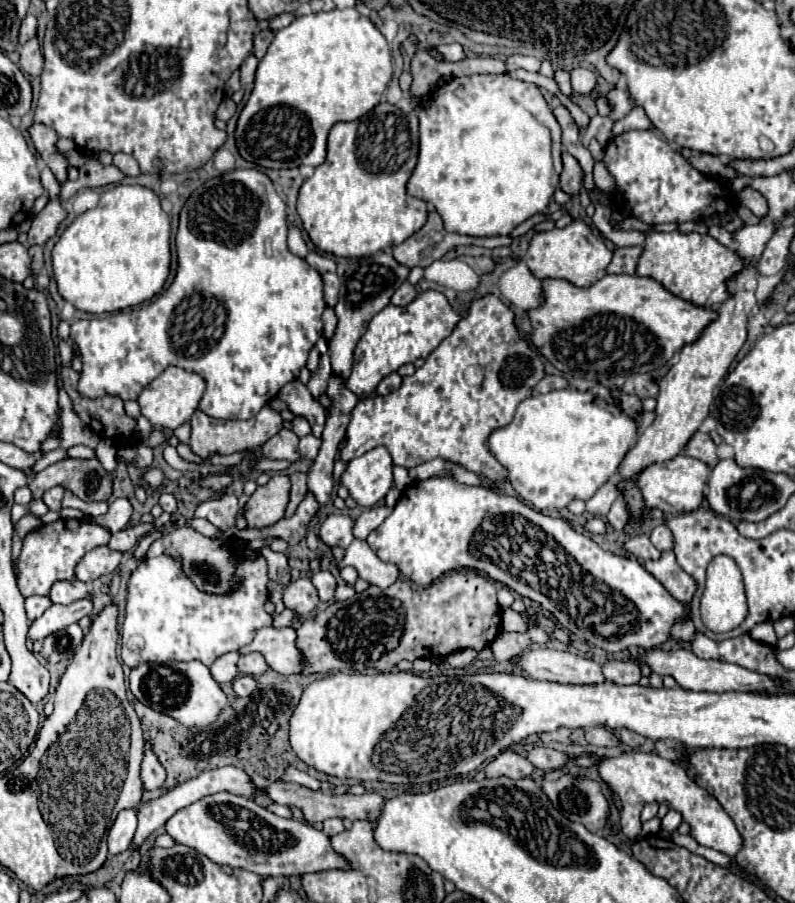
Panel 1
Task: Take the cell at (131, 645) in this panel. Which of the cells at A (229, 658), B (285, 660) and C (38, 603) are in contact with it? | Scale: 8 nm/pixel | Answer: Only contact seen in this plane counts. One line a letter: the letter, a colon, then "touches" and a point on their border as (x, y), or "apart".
A: touches (223, 654)
B: touches (253, 635)
C: apart

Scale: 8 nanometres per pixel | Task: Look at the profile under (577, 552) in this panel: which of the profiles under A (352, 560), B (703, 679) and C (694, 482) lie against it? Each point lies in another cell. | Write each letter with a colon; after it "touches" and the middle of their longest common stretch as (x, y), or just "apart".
A: touches (383, 560)
B: touches (649, 648)
C: apart

